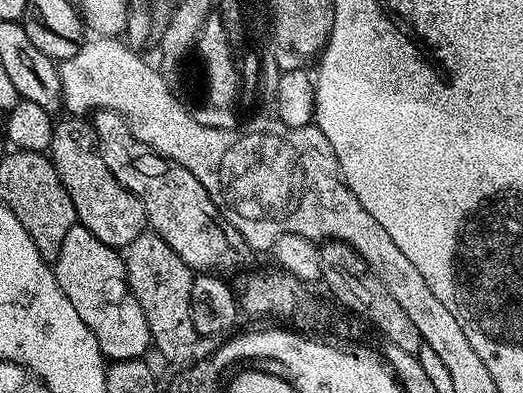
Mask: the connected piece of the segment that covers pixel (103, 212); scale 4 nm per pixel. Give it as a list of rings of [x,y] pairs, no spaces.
[[[80,115],[65,118],[65,121],[57,120],[53,124],[50,156],[52,165],[58,171],[58,179],[62,179],[62,187],[66,187],[66,195],[70,195],[70,203],[74,203],[76,220],[85,225],[90,235],[102,239],[102,243],[117,251],[123,250],[146,231],[146,211],[140,200],[122,187],[114,175],[110,175],[110,167],[106,167],[100,147],[96,144],[91,120]]]

